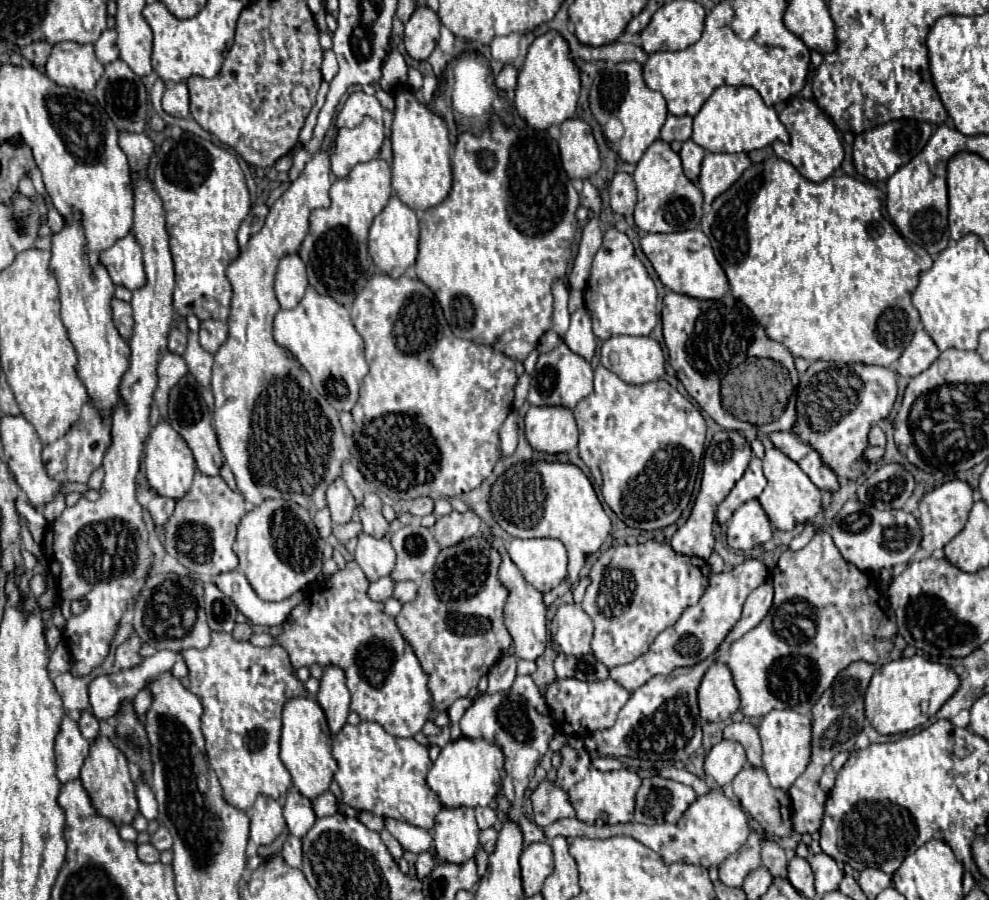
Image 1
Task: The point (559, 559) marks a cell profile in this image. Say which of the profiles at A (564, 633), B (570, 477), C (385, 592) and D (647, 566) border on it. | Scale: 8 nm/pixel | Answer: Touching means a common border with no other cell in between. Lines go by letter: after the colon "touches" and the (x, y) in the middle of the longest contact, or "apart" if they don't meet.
A: apart
B: touches (565, 548)
C: apart
D: apart

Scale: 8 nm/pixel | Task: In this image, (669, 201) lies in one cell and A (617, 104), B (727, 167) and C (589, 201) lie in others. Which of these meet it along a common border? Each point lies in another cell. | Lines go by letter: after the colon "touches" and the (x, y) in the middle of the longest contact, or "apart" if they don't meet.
A: touches (646, 149)
B: touches (701, 194)
C: apart

